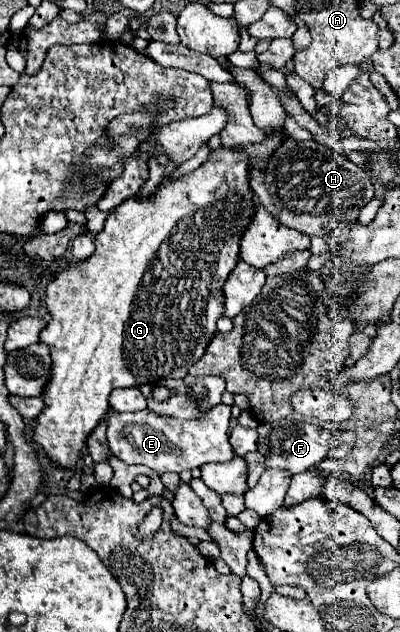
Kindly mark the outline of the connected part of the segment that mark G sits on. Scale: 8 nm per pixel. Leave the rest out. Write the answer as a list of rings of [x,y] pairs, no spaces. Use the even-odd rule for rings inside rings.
[[[272,131],[266,135],[266,139],[260,145],[242,145],[236,149],[214,149],[210,153],[210,159],[206,163],[202,163],[196,171],[176,179],[176,181],[168,181],[164,179],[158,185],[158,191],[152,197],[132,197],[126,199],[124,203],[120,203],[106,219],[106,225],[102,229],[102,233],[96,235],[96,251],[84,259],[84,261],[76,261],[72,265],[68,265],[64,271],[58,273],[56,281],[50,281],[46,287],[46,311],[50,313],[50,321],[44,327],[44,331],[40,333],[40,343],[48,345],[50,355],[52,355],[52,375],[48,379],[48,383],[44,385],[44,393],[40,395],[44,399],[44,411],[40,411],[40,415],[36,417],[36,427],[34,427],[34,435],[32,439],[42,447],[42,451],[62,469],[74,469],[78,459],[82,457],[82,449],[86,445],[88,435],[96,429],[96,425],[100,421],[106,419],[108,413],[108,397],[112,393],[112,389],[118,387],[140,387],[144,383],[152,383],[156,385],[158,381],[164,379],[182,379],[184,375],[188,375],[188,367],[192,367],[192,363],[200,361],[200,357],[204,355],[208,343],[212,341],[214,333],[216,333],[216,321],[218,317],[224,313],[224,291],[222,285],[228,279],[230,271],[236,267],[238,263],[238,255],[240,255],[240,239],[244,235],[244,231],[248,229],[248,223],[254,215],[254,193],[250,189],[250,169],[262,169],[262,165],[268,163],[270,155],[280,147],[280,143],[284,141],[284,133]]]

